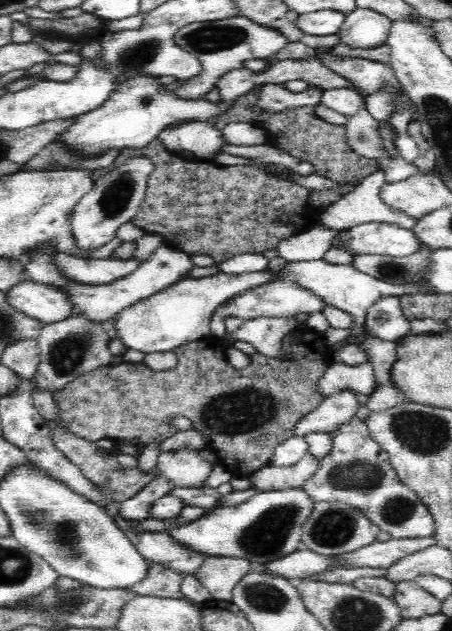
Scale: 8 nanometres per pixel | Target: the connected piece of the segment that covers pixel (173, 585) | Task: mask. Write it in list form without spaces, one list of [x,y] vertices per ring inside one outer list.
[[[147,562],[147,577],[143,579],[143,581],[139,583],[135,583],[133,587],[127,587],[129,590],[135,592],[137,595],[154,595],[157,597],[164,598],[185,598],[187,599],[183,593],[181,592],[181,582],[185,575],[182,573],[175,573],[171,571],[168,567],[162,567],[161,564]]]

